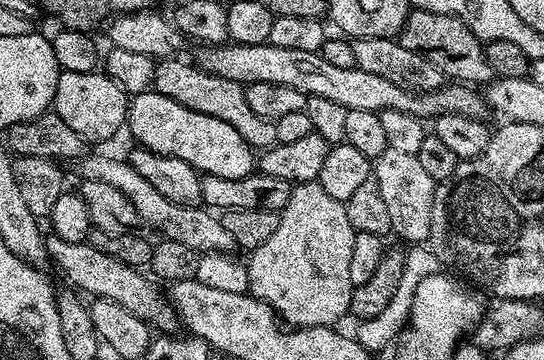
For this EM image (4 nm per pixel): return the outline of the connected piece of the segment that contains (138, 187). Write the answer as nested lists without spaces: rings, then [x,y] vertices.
[[[86,154],[79,161],[81,167],[81,180],[94,180],[95,182],[108,182],[110,186],[115,186],[119,194],[127,194],[131,206],[139,214],[141,224],[147,226],[150,224],[155,231],[166,240],[183,242],[183,246],[191,246],[191,250],[199,253],[207,252],[228,252],[234,251],[235,245],[231,234],[221,221],[221,216],[216,211],[210,210],[204,206],[192,208],[191,206],[178,206],[175,202],[167,202],[155,186],[149,185],[144,178],[140,177],[139,172],[132,168],[128,159],[121,158],[116,160],[113,156],[92,156]]]

